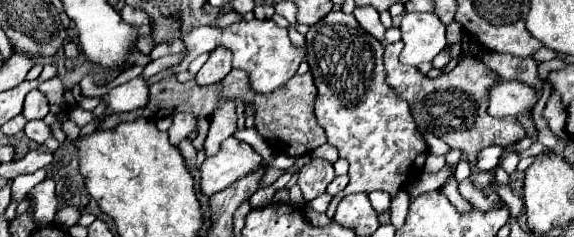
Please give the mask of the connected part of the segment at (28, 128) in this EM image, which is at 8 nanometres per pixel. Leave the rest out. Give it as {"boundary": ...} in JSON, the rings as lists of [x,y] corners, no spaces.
{"boundary":[[[28,120],[26,126],[24,126],[24,134],[26,134],[28,138],[32,138],[34,142],[42,144],[42,142],[46,142],[46,140],[52,136],[52,130],[50,130],[50,126],[46,126],[46,124],[40,122],[40,120]]]}

